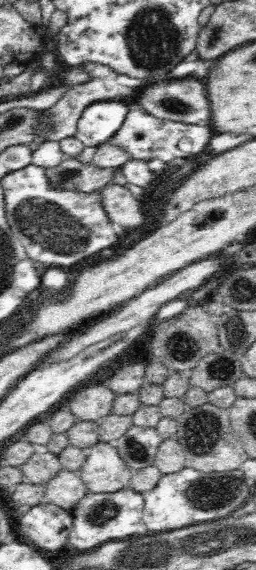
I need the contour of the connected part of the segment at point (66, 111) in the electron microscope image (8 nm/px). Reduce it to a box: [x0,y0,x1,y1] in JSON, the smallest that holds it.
[47,71,142,142]

